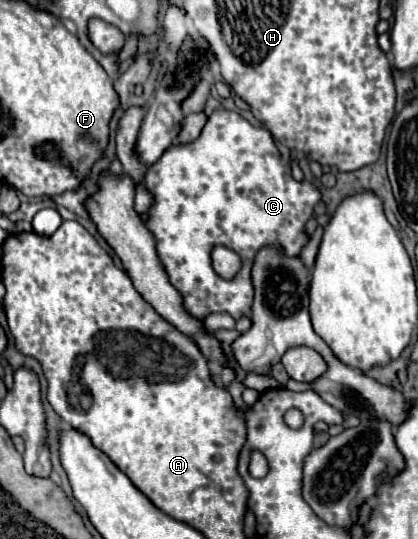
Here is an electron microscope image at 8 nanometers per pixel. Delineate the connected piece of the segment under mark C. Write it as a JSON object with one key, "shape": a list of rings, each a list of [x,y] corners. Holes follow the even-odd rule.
{"shape":[[[217,109],[207,119],[201,135],[189,145],[173,145],[163,157],[147,169],[145,185],[155,197],[155,205],[149,211],[147,227],[155,235],[159,259],[185,299],[185,309],[197,319],[205,319],[209,313],[225,311],[235,319],[249,315],[253,305],[253,281],[249,281],[249,269],[255,255],[263,247],[281,247],[287,257],[299,255],[307,243],[305,223],[309,221],[315,203],[321,193],[307,181],[295,181],[291,169],[281,165],[279,149],[267,127],[255,127],[235,111]],[[215,245],[229,247],[241,257],[241,271],[233,279],[221,279],[211,267],[211,249]]]}

